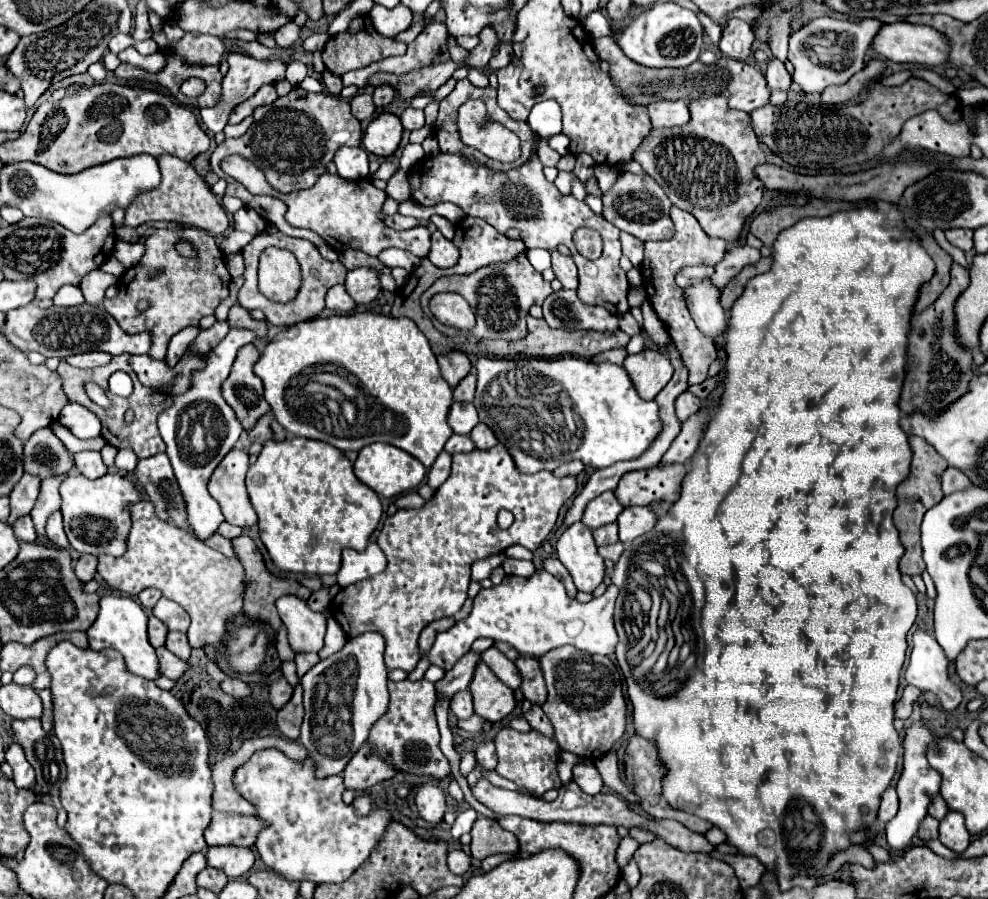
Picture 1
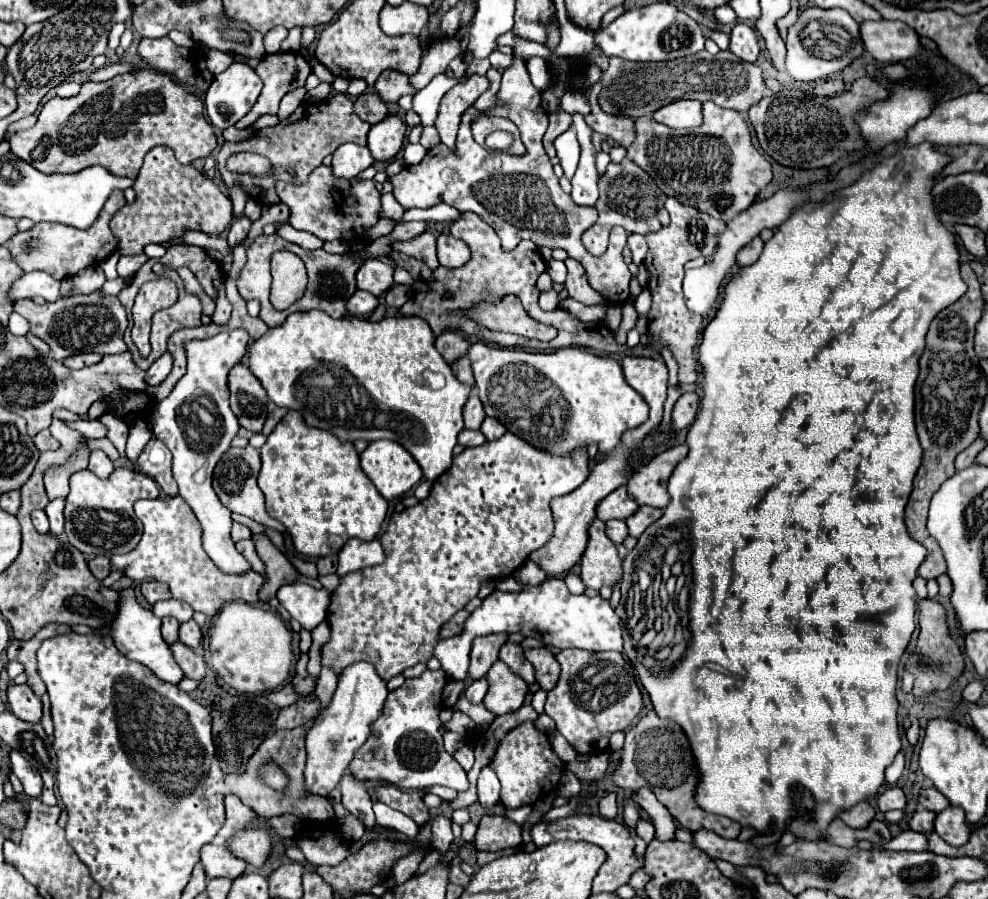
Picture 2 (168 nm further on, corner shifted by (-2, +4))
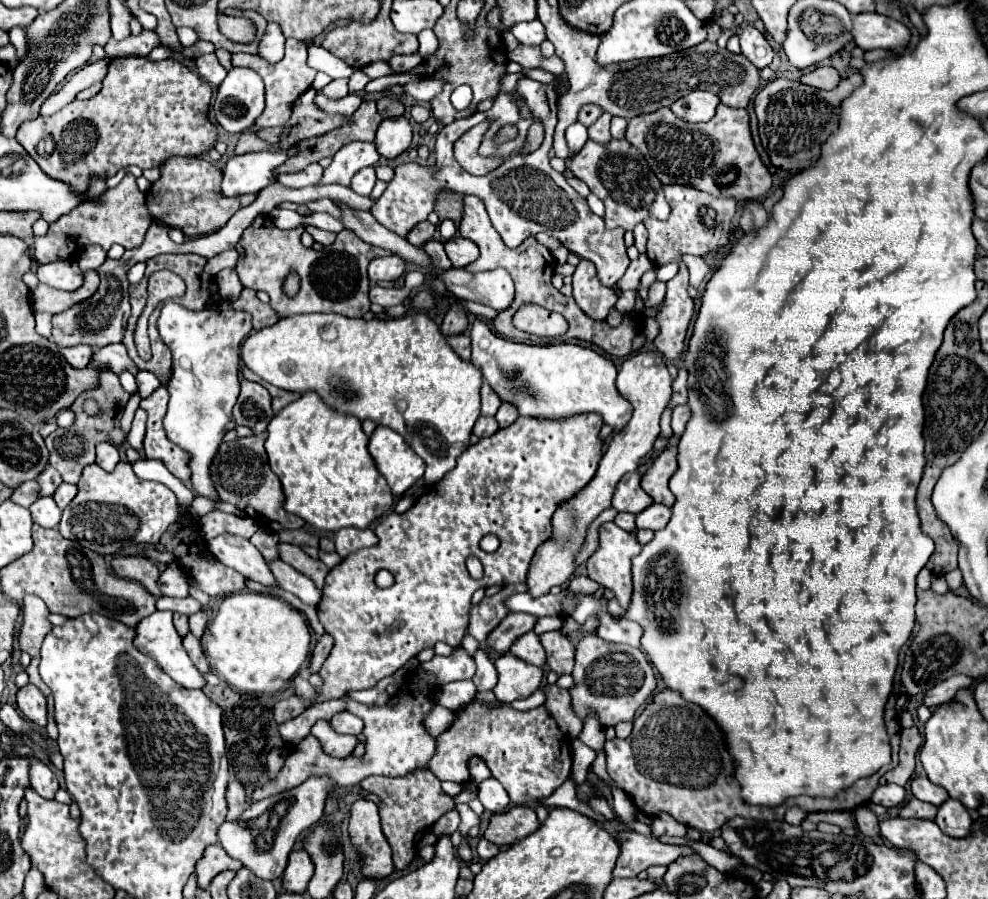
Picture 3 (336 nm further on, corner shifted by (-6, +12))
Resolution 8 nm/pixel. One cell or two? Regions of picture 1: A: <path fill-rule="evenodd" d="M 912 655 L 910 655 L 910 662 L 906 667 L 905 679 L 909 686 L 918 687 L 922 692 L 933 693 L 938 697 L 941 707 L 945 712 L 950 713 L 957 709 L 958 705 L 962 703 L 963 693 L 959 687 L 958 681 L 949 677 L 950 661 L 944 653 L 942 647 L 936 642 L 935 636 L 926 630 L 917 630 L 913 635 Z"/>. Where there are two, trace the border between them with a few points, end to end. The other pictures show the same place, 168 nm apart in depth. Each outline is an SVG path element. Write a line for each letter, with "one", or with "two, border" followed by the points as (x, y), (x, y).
A: one

